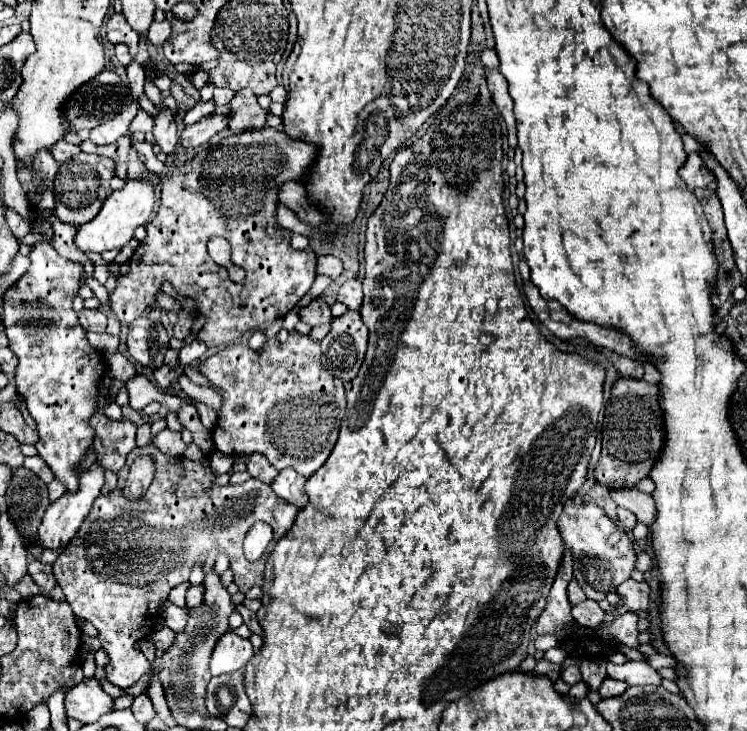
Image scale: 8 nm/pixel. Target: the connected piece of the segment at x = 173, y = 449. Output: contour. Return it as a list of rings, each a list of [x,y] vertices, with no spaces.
[[[169,428],[161,430],[157,436],[153,436],[153,444],[167,456],[181,456],[185,452],[185,444],[181,440],[179,432],[173,432]]]

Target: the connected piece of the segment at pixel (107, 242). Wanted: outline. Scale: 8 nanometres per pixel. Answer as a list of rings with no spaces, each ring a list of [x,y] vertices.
[[[127,180],[125,186],[121,190],[115,190],[101,206],[99,214],[89,222],[89,224],[83,224],[75,236],[75,244],[77,248],[81,248],[83,252],[87,250],[93,250],[93,252],[105,252],[105,250],[115,250],[115,248],[121,248],[125,246],[137,226],[143,226],[147,224],[149,216],[153,214],[153,208],[155,208],[155,188],[143,180]]]

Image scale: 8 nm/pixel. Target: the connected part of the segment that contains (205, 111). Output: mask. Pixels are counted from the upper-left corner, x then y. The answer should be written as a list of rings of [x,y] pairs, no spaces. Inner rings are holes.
[[[211,100],[211,102],[197,102],[197,104],[183,116],[183,124],[189,126],[189,124],[199,122],[203,116],[209,116],[209,114],[213,112],[213,108],[215,108],[213,100]]]

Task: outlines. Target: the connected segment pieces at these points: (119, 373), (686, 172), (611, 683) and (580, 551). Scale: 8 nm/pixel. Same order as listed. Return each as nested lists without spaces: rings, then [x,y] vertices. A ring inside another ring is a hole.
[[[113,354],[113,356],[107,356],[107,360],[105,360],[105,366],[107,366],[107,372],[109,372],[109,376],[113,378],[113,380],[119,380],[119,382],[129,382],[129,380],[133,380],[135,378],[135,366],[133,366],[133,362],[127,358],[127,356],[123,356],[123,354]]]
[[[689,154],[687,162],[679,170],[679,176],[683,178],[683,182],[691,190],[693,188],[705,188],[711,182],[715,182],[715,176],[709,172],[709,168],[705,166],[705,162],[703,162],[703,158],[699,154]]]
[[[605,678],[603,680],[603,684],[601,684],[601,688],[599,688],[599,694],[601,694],[601,698],[609,698],[609,696],[619,696],[619,694],[623,694],[625,692],[625,688],[627,688],[627,684],[625,682],[619,682],[619,680],[613,680],[613,678]]]
[[[569,498],[557,520],[565,548],[573,554],[573,578],[579,582],[587,598],[601,602],[609,592],[615,592],[621,582],[631,578],[635,570],[635,546],[625,530],[611,520],[601,506],[579,498]]]

